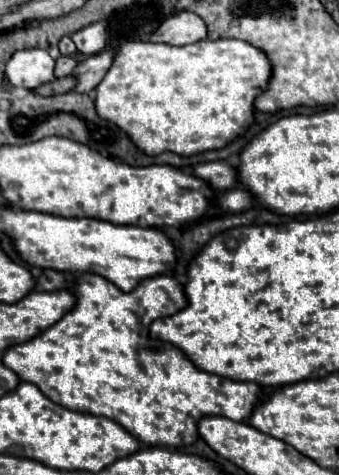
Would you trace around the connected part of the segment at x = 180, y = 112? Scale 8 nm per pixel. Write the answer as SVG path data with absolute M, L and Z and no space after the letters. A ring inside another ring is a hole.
M203 39L203 41L197 41L193 45L183 45L183 47L173 47L173 45L165 45L165 43L149 43L149 41L127 41L123 43L119 49L117 49L117 57L109 69L109 73L105 75L105 79L97 85L97 95L95 95L95 105L97 105L97 113L115 123L117 127L121 127L125 133L129 133L131 141L141 149L145 151L147 155L159 155L163 151L173 151L177 155L183 155L183 157L191 157L191 155L197 155L197 153L203 153L203 151L213 151L213 149L223 149L225 145L229 145L233 139L245 135L245 131L255 123L255 99L267 89L269 85L269 79L271 79L271 61L269 57L265 55L265 51L261 51L259 47L247 43L247 41L241 41L241 39L217 39L217 41L211 41L211 39Z

